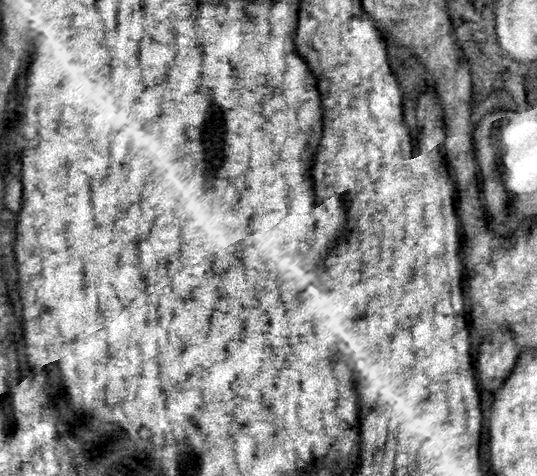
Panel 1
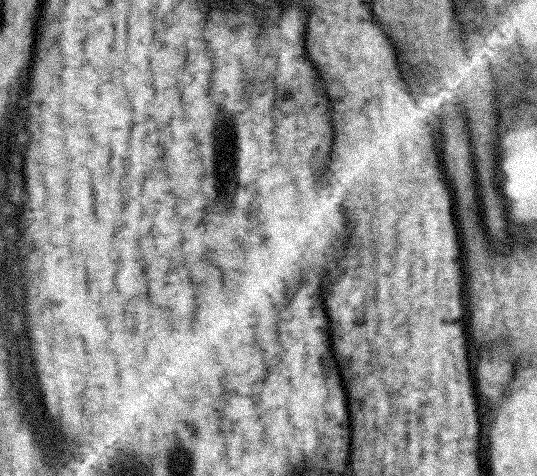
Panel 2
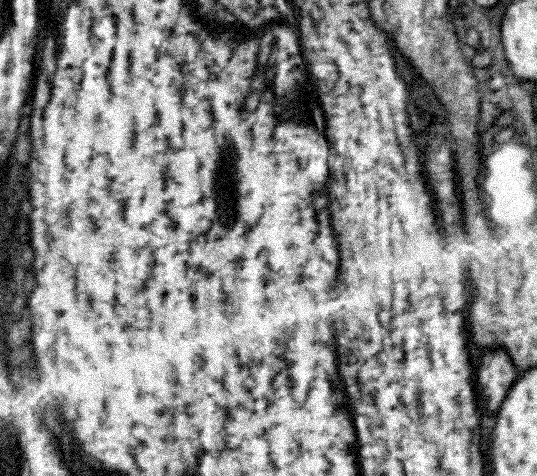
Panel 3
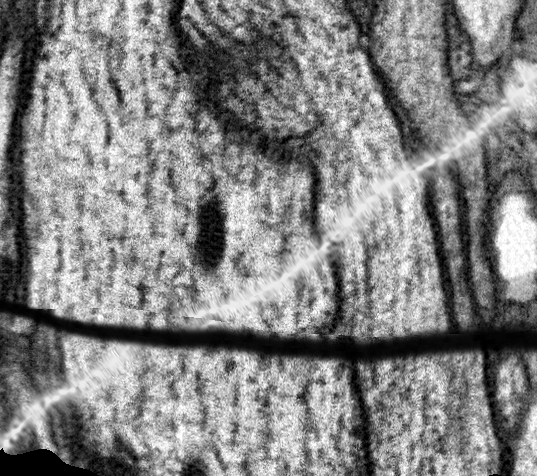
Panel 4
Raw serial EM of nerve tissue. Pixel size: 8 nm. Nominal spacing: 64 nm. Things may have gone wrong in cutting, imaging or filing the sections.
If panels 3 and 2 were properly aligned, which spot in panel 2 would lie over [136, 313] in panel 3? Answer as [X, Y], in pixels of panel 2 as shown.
[136, 303]

